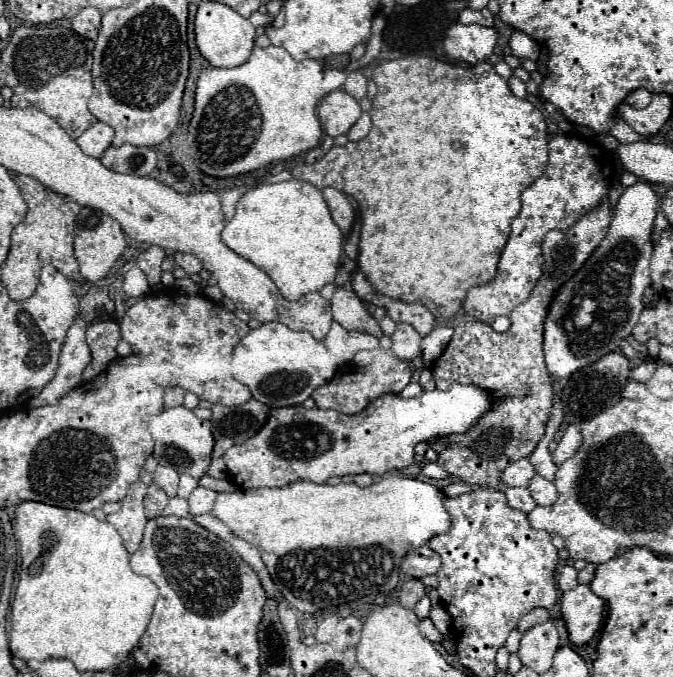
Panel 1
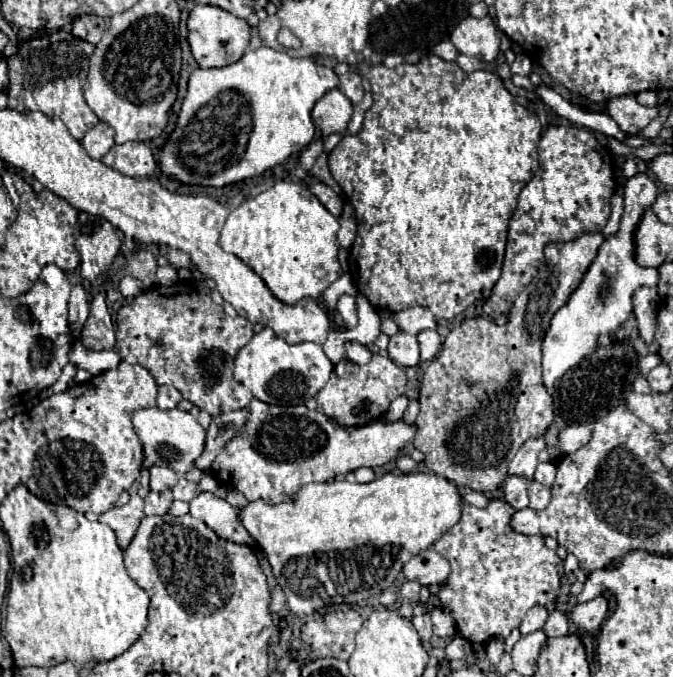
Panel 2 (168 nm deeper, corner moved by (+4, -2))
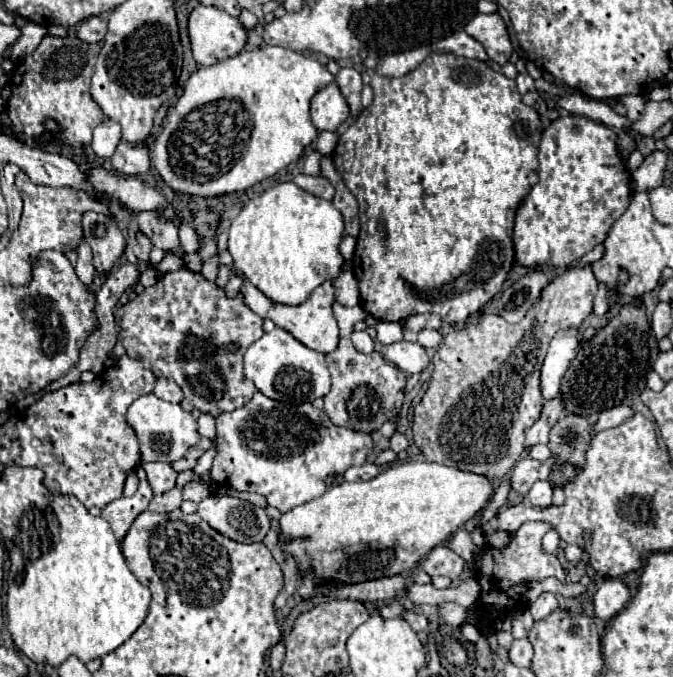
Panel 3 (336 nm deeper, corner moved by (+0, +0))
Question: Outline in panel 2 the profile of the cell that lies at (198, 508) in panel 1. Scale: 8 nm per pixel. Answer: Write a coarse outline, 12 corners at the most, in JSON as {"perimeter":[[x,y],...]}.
{"perimeter":[[213,493],[191,501],[191,515],[227,541],[255,545],[239,509]]}

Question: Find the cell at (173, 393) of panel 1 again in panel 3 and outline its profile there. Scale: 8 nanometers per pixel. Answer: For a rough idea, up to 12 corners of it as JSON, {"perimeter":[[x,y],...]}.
{"perimeter":[[157,379],[153,393],[163,401],[183,401],[175,381]]}

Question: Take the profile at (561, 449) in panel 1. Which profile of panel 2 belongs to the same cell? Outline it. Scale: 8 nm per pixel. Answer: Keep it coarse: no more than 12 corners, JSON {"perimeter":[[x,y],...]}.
{"perimeter":[[569,425],[559,435],[565,455],[591,441],[591,427]]}

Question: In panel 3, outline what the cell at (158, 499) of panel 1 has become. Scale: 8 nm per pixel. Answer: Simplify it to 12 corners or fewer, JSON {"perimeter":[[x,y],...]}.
{"perimeter":[[175,487],[155,495],[149,511],[171,513],[181,505],[181,491]]}

